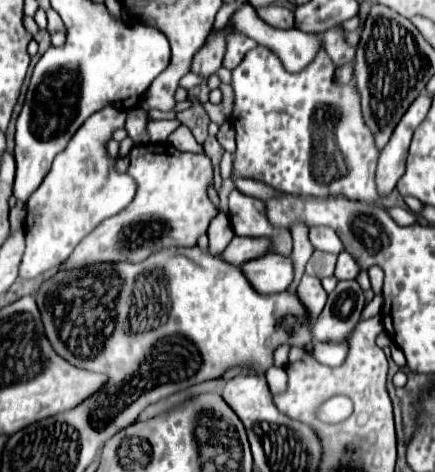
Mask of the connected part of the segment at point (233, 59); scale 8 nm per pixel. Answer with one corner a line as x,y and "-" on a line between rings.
230,31
226,35
226,55
224,55
222,65
228,69
234,69
246,55
246,51
250,51
256,45
258,43
254,43
254,39
250,39
248,35
242,35
240,31

